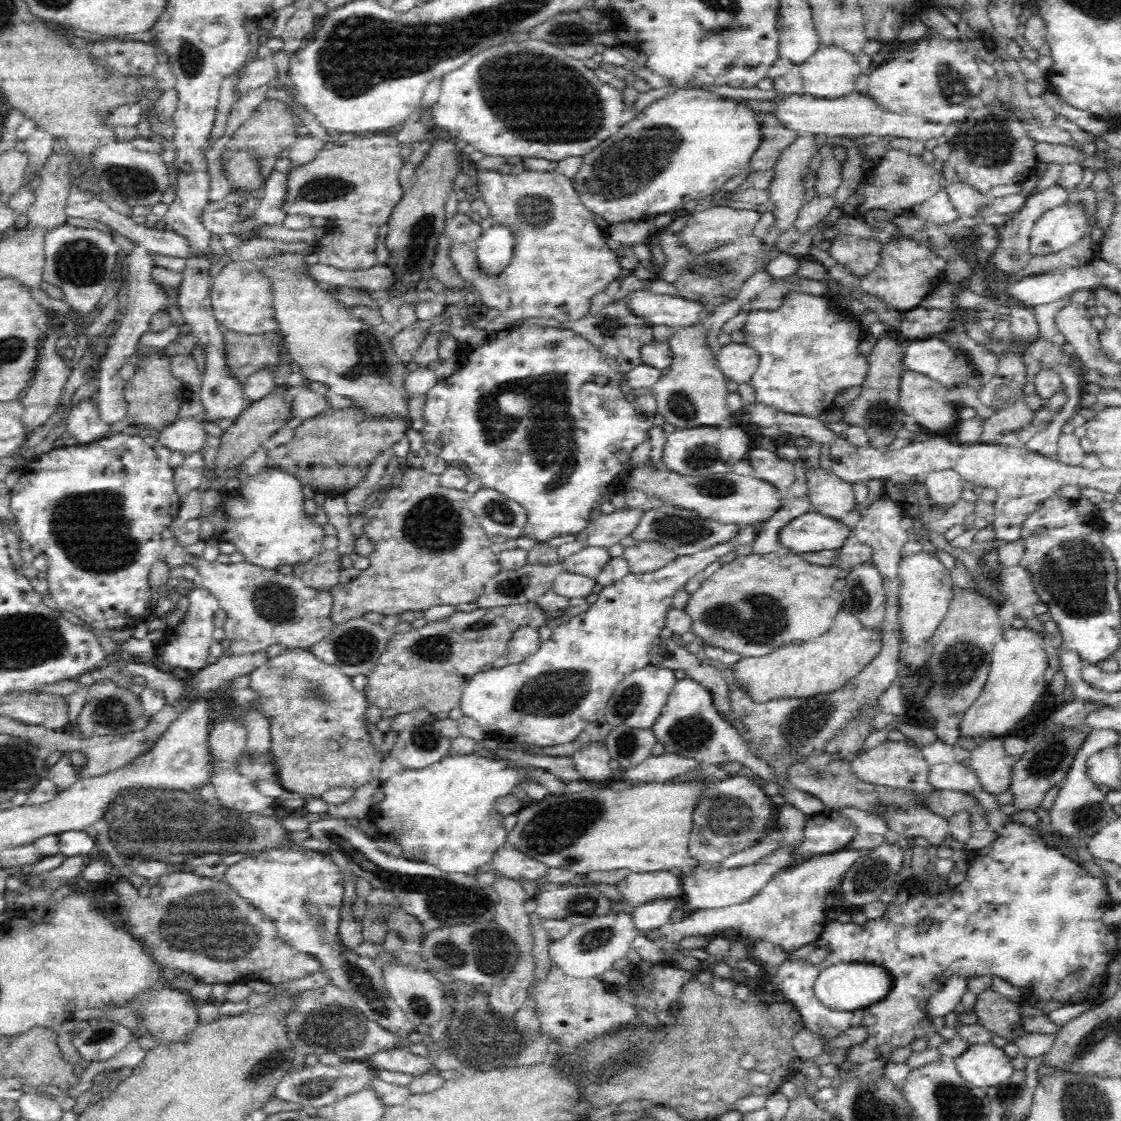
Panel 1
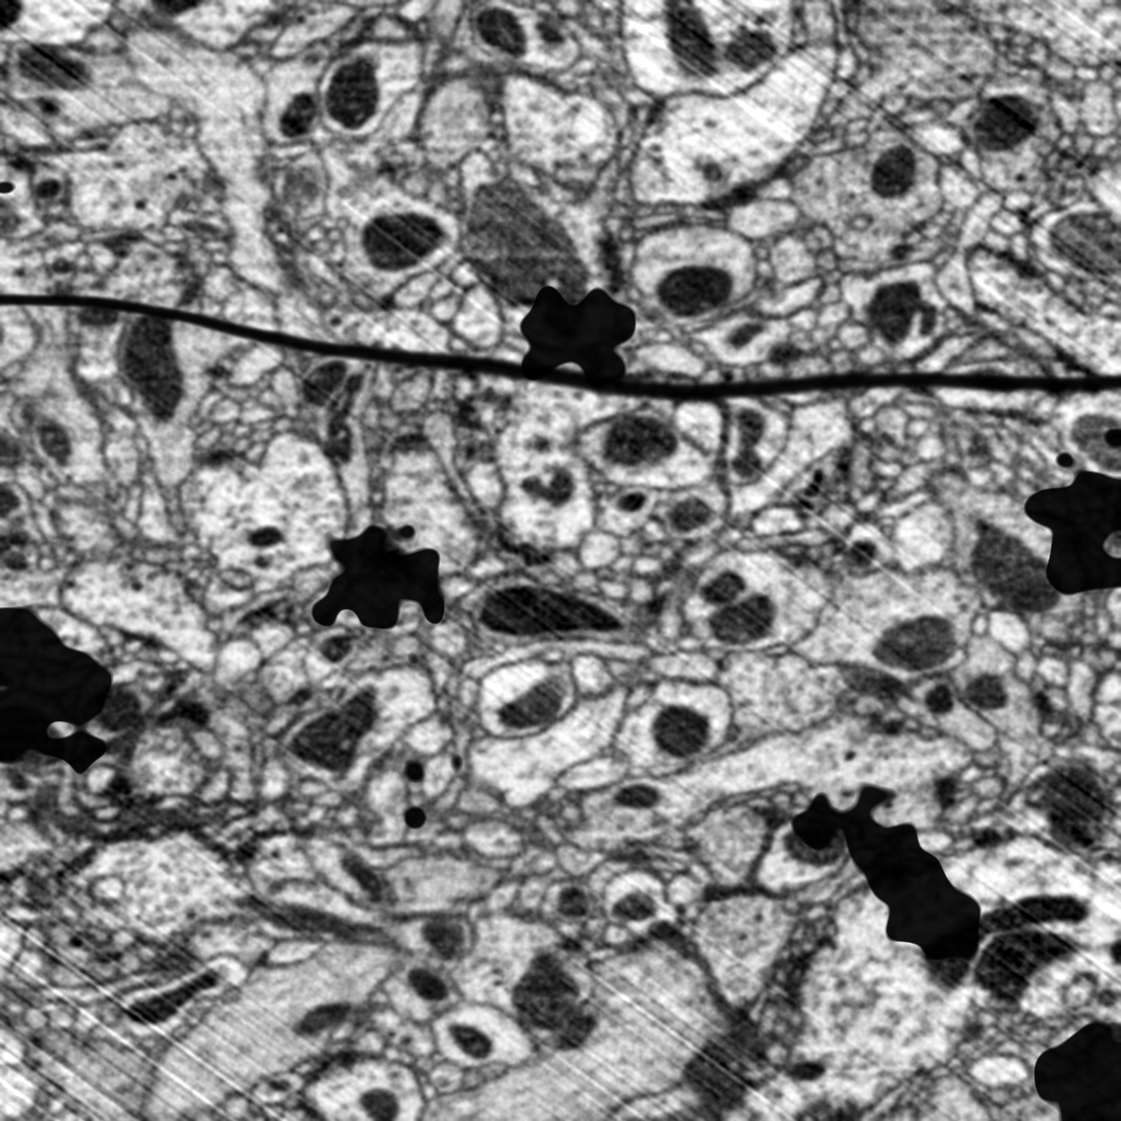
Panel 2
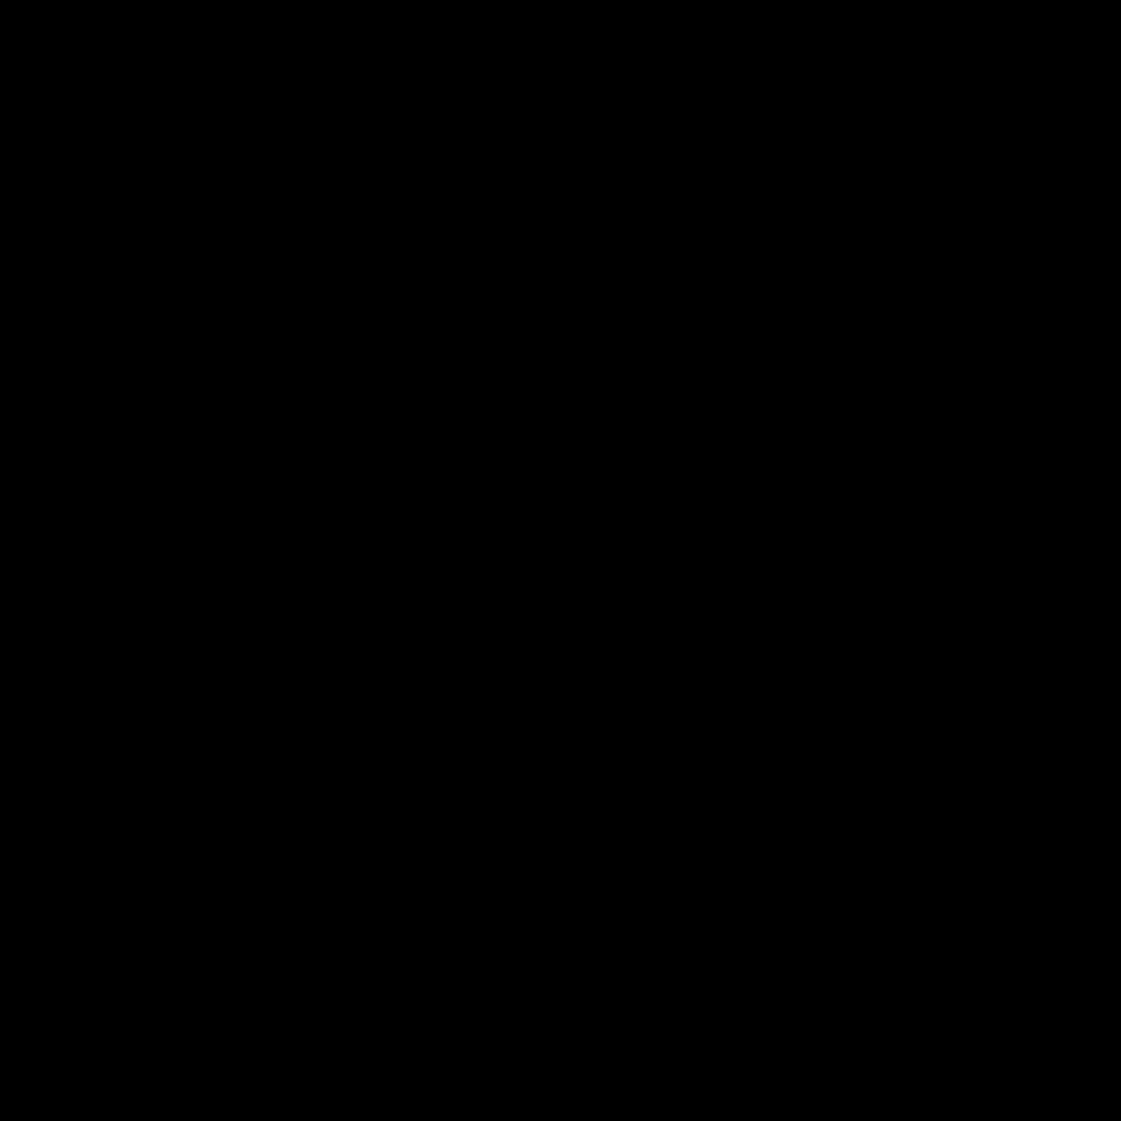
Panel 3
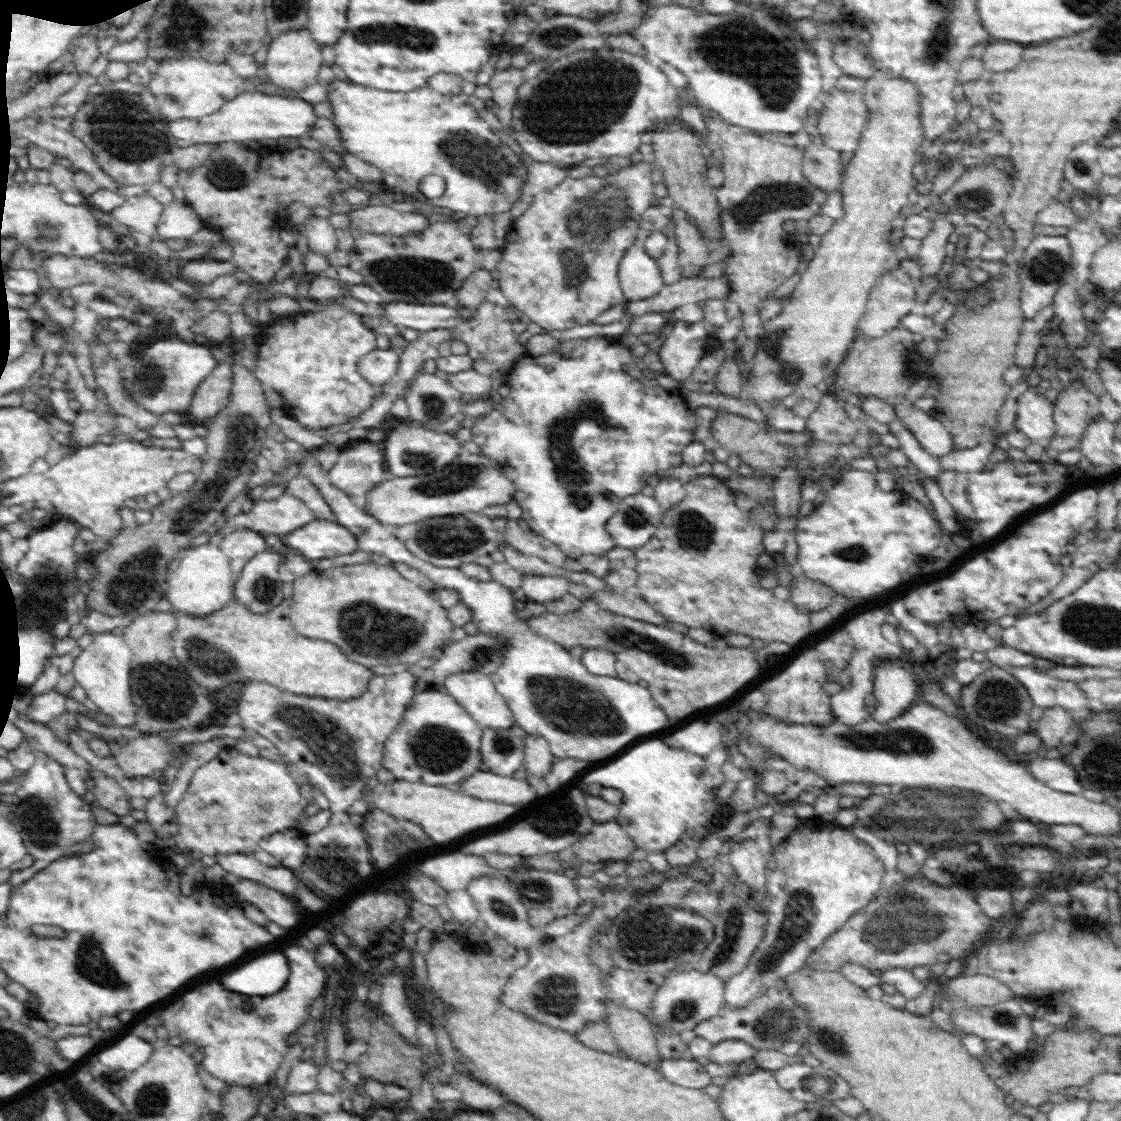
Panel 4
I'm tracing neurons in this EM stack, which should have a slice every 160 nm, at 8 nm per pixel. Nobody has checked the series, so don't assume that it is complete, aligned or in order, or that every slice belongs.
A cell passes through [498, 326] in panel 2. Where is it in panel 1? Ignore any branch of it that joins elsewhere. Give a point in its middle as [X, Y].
[495, 250]

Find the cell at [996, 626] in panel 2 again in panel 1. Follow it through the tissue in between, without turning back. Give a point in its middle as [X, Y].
[1016, 682]

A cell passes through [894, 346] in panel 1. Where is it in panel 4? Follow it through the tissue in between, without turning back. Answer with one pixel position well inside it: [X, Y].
[131, 570]

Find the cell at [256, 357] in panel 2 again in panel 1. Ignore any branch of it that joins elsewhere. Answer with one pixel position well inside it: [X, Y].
[187, 436]

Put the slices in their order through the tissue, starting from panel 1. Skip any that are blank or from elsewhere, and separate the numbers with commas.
1, 4, 2

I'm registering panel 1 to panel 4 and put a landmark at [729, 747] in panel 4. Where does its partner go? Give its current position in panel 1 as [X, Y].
[383, 761]

